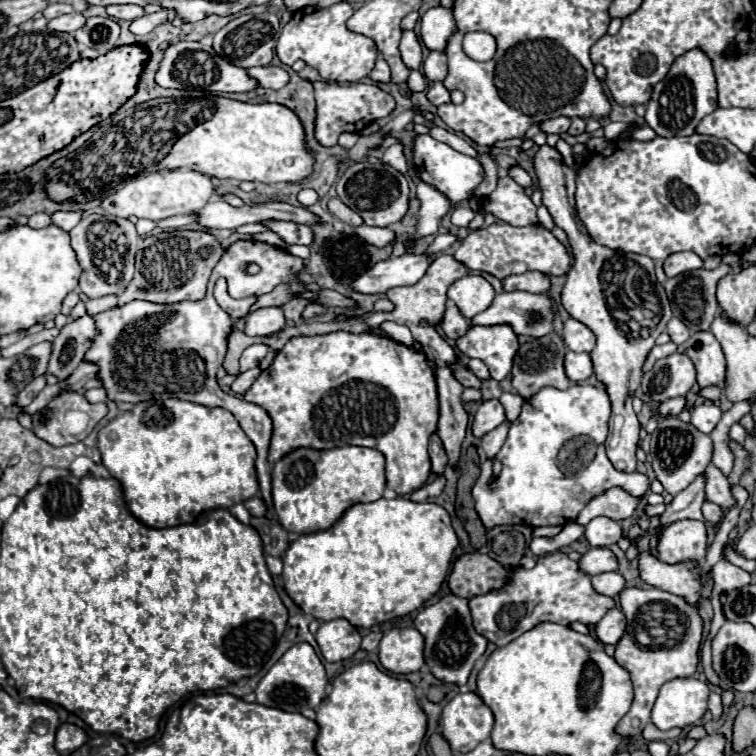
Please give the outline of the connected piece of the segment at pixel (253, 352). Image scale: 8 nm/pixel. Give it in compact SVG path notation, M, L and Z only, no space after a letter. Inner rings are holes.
M253 344L249 346L243 356L241 356L241 372L247 372L249 368L255 368L259 364L259 360L269 352L267 344Z

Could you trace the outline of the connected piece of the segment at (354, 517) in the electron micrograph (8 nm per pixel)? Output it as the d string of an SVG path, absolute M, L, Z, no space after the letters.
M379 498L375 502L369 502L369 504L357 504L357 506L351 506L343 518L329 530L323 530L323 532L315 532L315 534L305 534L305 536L299 536L295 542L289 544L285 556L283 556L283 584L285 584L285 592L289 594L289 598L293 598L293 602L307 614L307 616L313 616L321 622L329 622L329 620L337 620L337 618L345 618L349 624L353 624L355 628L373 628L381 622L387 622L387 620L393 620L393 618L399 618L399 616L407 616L409 612L421 608L431 596L435 596L447 576L447 570L449 570L449 564L451 564L451 556L453 556L453 550L457 548L457 536L451 528L451 518L449 514L437 506L437 504L431 504L431 502L423 502L423 504L417 504L417 502L411 502L407 498L393 498L393 500L387 500L387 498Z

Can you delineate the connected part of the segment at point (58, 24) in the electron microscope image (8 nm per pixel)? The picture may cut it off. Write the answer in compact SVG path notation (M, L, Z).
M71 12L71 14L65 14L65 16L51 20L49 30L53 30L53 32L75 32L75 30L83 28L85 22L87 22L87 18L81 12Z

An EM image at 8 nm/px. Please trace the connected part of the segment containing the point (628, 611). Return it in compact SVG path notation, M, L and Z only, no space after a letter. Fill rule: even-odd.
M625 588L619 594L621 610L627 618L627 632L615 646L615 660L631 674L635 698L631 710L617 726L621 736L641 734L651 720L651 708L659 694L659 688L675 678L691 678L699 666L699 648L703 622L697 608L689 606L683 598L659 588ZM649 634L653 642L643 646L637 636Z

